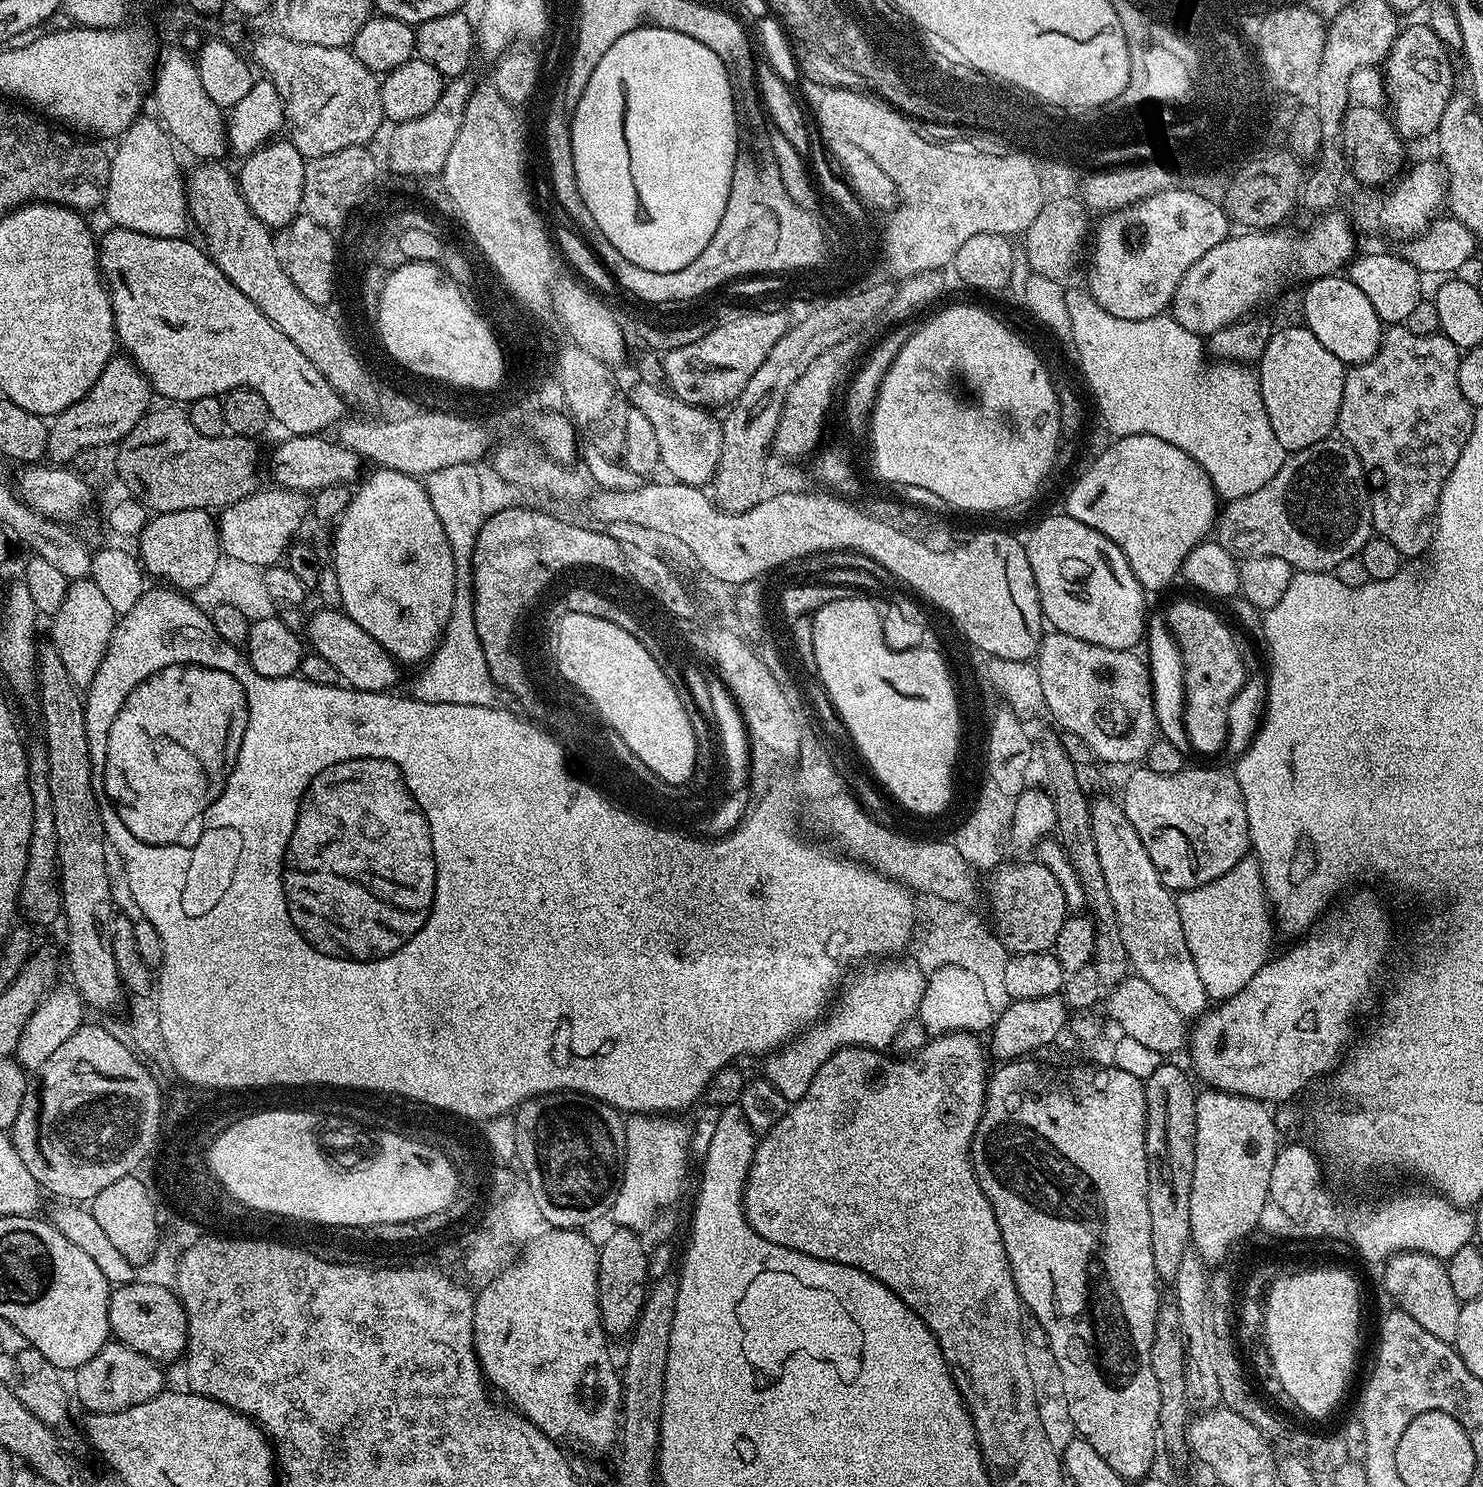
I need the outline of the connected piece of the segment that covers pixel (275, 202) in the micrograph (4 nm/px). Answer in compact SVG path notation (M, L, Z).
M276 138L271 142L251 152L249 156L243 157L244 164L238 171L238 183L240 185L240 193L246 198L246 202L250 206L250 210L254 210L254 214L262 223L268 225L272 230L283 230L296 216L301 215L302 205L304 202L304 165L306 157L292 145L291 140L287 138Z

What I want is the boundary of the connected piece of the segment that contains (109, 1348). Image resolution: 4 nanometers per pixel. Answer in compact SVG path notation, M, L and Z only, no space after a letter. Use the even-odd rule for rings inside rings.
M109 1342L101 1352L94 1354L94 1358L90 1358L90 1362L75 1369L75 1403L77 1400L88 1414L114 1414L130 1410L130 1406L150 1402L150 1398L165 1391L163 1371L165 1372L165 1369L157 1361L146 1358L146 1354L138 1354L138 1350L119 1342Z

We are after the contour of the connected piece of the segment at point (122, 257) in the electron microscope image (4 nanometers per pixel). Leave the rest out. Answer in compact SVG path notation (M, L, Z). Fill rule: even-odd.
M115 226L109 227L109 229L109 232L104 237L101 235L98 240L98 267L104 286L108 290L112 317L116 327L116 338L122 345L123 351L148 377L148 383L151 384L153 393L157 397L165 396L168 399L165 401L168 402L191 402L207 396L223 397L225 392L233 392L236 388L249 388L258 394L262 394L262 398L266 398L266 406L272 412L273 421L277 425L279 423L284 424L285 433L293 436L315 436L328 430L324 428L330 427L331 424L333 426L339 425L345 419L346 401L343 396L340 396L334 390L334 386L330 386L330 382L322 374L322 370L318 370L318 366L314 366L314 362L310 362L310 358L306 358L306 354L302 354L302 350L298 350L298 346L294 346L294 342L290 342L290 338L286 338L286 334L282 334L280 328L270 323L258 310L258 306L254 306L254 302L250 302L250 298L246 294L242 294L230 283L226 274L222 274L222 270L218 270L218 266L213 262L212 257L199 243L197 243L198 245L191 244L188 238L179 236L162 238L150 234L138 234L134 230L126 230Z

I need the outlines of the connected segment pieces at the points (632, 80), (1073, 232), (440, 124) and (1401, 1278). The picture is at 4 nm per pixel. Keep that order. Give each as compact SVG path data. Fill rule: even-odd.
M651 26L636 28L622 35L606 52L608 57L590 74L586 90L582 90L576 101L578 109L570 114L578 186L584 188L584 200L592 207L592 217L600 220L601 228L613 237L614 244L621 244L625 254L631 254L638 262L646 262L648 268L682 270L689 264L690 254L696 253L696 244L704 244L704 228L712 224L712 216L720 216L720 188L728 188L728 83L722 82L720 61L715 61L712 52L707 52L702 42L678 30Z
M1058 198L1057 201L1042 205L1037 218L1022 236L1022 247L1035 275L1051 280L1066 279L1081 260L1083 252L1085 255L1090 236L1088 217L1089 211L1081 201Z
M466 76L449 79L445 83L442 96L438 98L438 103L433 110L422 115L421 118L396 124L398 134L396 134L396 138L392 138L394 143L392 164L394 164L394 168L400 168L402 172L412 172L414 168L416 168L416 172L430 172L446 162L450 149L454 146L454 140L461 130L466 104L472 96L474 84L468 79L469 77Z
M1420 1251L1396 1252L1388 1257L1381 1269L1382 1282L1389 1296L1397 1303L1397 1309L1414 1318L1424 1330L1434 1335L1439 1341L1453 1343L1458 1332L1458 1319L1461 1314L1461 1301L1457 1294L1451 1289L1450 1276L1447 1265L1434 1255Z

